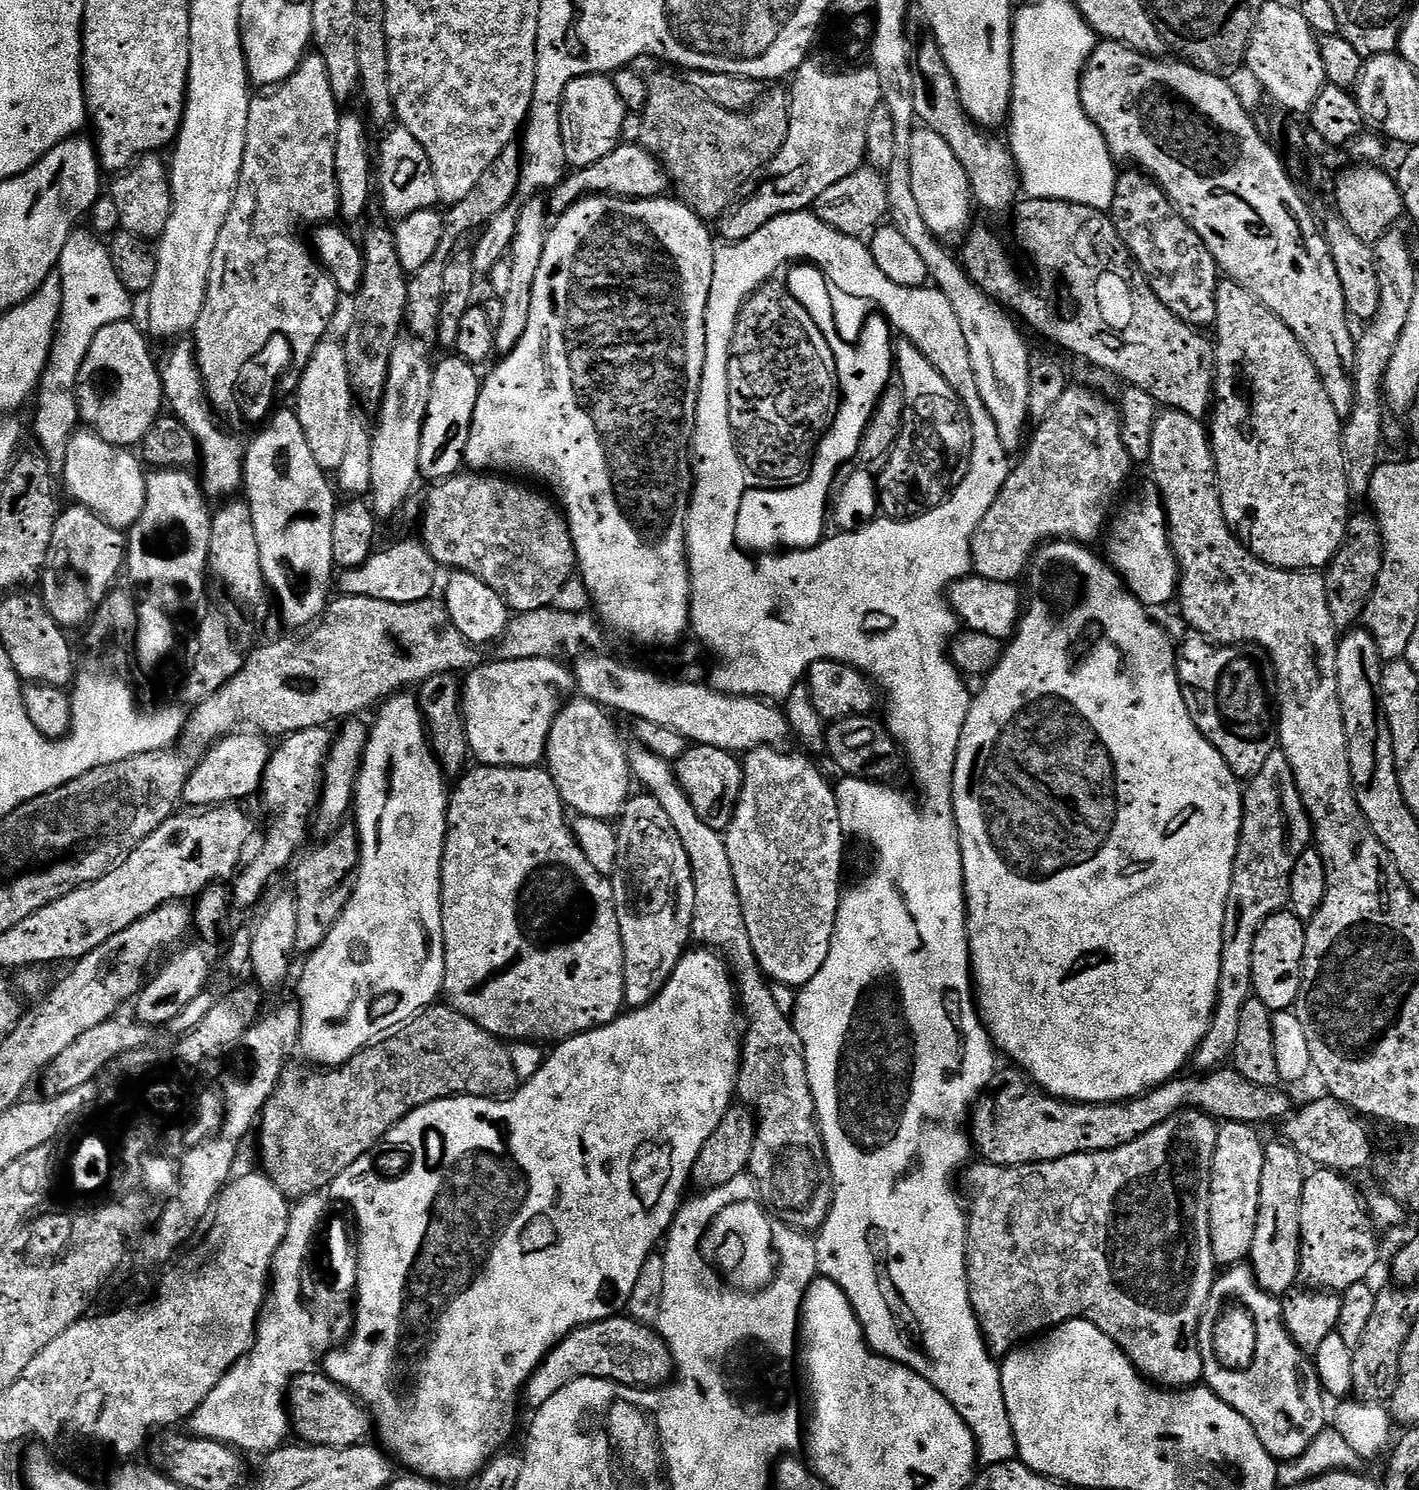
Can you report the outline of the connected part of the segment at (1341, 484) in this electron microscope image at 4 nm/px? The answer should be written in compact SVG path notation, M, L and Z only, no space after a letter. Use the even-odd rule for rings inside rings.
M1227 278L1216 285L1214 331L1216 390L1210 439L1226 522L1241 544L1271 568L1327 569L1344 544L1348 507L1354 499L1344 455L1342 418L1334 410L1334 402L1330 402L1314 362L1286 322L1254 298L1250 290ZM1244 415L1252 416L1252 424L1236 424Z

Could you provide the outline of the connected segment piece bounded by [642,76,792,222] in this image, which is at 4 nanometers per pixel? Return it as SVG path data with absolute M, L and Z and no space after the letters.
M651 77L648 89L650 98L642 113L647 147L664 165L675 195L704 221L719 221L731 209L740 187L783 153L792 125L789 101L769 95L749 111L731 112L714 106L681 77Z

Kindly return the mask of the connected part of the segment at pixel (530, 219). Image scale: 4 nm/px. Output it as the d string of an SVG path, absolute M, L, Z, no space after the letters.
M537 198L525 204L518 218L510 259L507 261L510 266L510 291L503 297L503 321L496 327L496 352L500 354L512 352L518 342L522 342L526 325L530 322L530 302L534 302L534 278L538 278L538 266L542 266L542 254L550 231L550 212L545 201L544 204L542 201L543 199Z

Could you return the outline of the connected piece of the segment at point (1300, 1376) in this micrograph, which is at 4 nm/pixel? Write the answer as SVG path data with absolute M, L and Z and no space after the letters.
M1232 1266L1217 1275L1216 1285L1213 1286L1212 1293L1208 1299L1208 1309L1205 1310L1204 1317L1200 1319L1200 1349L1202 1350L1202 1360L1204 1362L1203 1383L1212 1389L1215 1396L1222 1398L1222 1402L1226 1402L1234 1410L1238 1410L1238 1414L1242 1414L1242 1418L1246 1418L1246 1422L1250 1422L1250 1426L1258 1434L1262 1446L1272 1455L1273 1460L1283 1462L1298 1458L1326 1427L1326 1420L1324 1420L1326 1393L1320 1386L1316 1365L1310 1359L1309 1353L1303 1352L1290 1338L1290 1334L1284 1325L1284 1310L1281 1301L1277 1297L1271 1296L1269 1292L1264 1292L1256 1285L1256 1279L1251 1267Z

